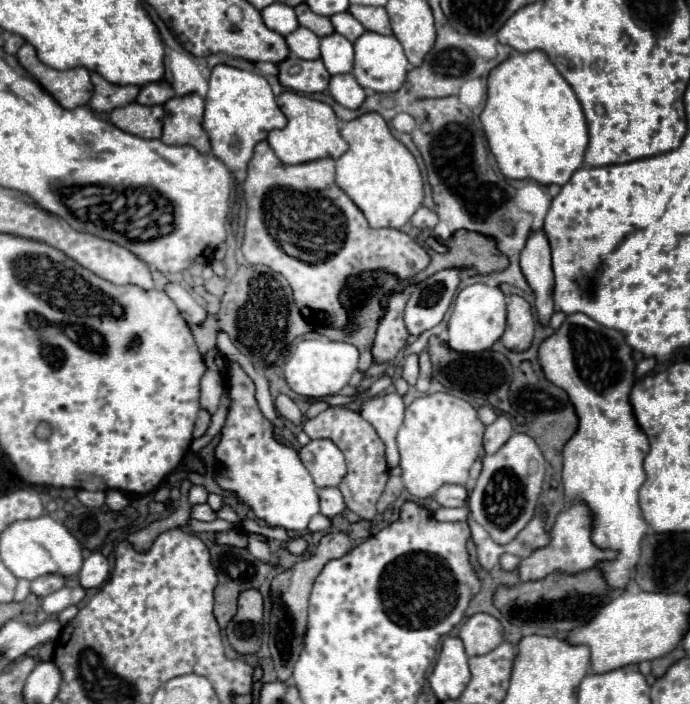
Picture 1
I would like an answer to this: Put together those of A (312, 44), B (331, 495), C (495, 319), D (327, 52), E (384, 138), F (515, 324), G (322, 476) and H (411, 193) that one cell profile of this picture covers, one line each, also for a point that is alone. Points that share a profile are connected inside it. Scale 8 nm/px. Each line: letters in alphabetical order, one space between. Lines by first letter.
A
B
C
D
E H
F
G

